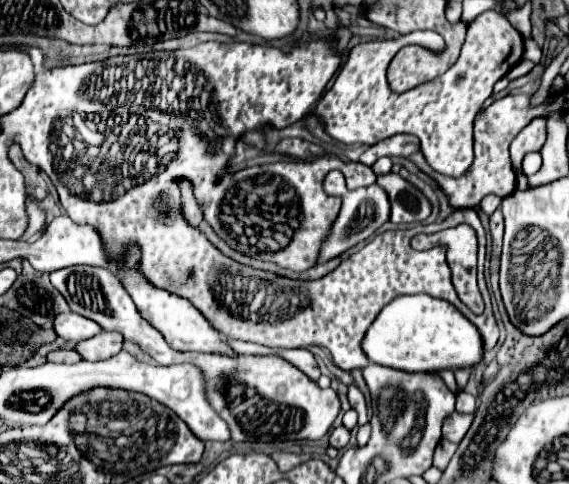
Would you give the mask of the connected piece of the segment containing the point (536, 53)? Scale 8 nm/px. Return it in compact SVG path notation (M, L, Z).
M533 38L525 40L524 42L524 53L523 58L527 58L532 61L535 65L540 64L542 59L542 50L539 48Z

